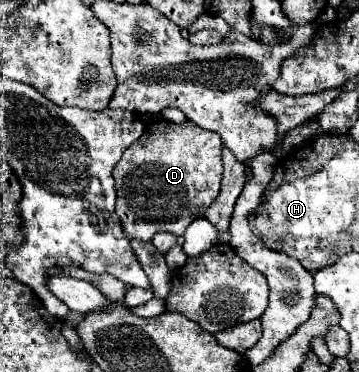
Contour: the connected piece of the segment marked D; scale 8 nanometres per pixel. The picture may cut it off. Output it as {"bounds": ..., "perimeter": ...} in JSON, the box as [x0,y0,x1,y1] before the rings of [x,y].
{"bounds":[114,121,222,241],"perimeter":[[[158,121],[152,123],[144,133],[142,139],[132,143],[120,163],[114,167],[114,179],[116,179],[116,215],[120,217],[122,229],[128,239],[138,241],[152,241],[156,233],[168,231],[172,235],[182,235],[186,227],[198,219],[204,217],[212,201],[216,199],[220,191],[220,179],[222,179],[222,139],[214,131],[206,131],[198,127],[196,123],[170,123],[170,121]]]}

